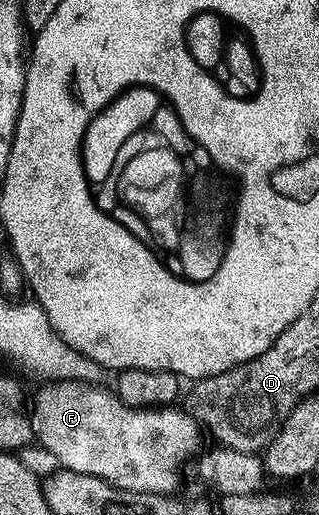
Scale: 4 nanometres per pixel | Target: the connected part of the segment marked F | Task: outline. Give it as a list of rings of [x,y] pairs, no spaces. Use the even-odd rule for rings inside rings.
[[[46,384],[42,391],[38,394],[38,399],[33,399],[32,409],[30,410],[30,423],[34,429],[34,437],[37,445],[48,448],[48,452],[56,452],[56,460],[59,467],[71,470],[72,472],[80,472],[81,474],[91,474],[97,478],[103,478],[106,482],[111,482],[113,486],[118,486],[121,490],[131,490],[132,492],[140,492],[141,494],[170,494],[173,486],[178,478],[174,472],[178,465],[185,458],[193,459],[199,453],[198,434],[200,435],[200,427],[193,417],[185,409],[179,408],[163,408],[161,410],[137,410],[125,404],[118,399],[118,395],[106,388],[95,388],[90,384]]]

